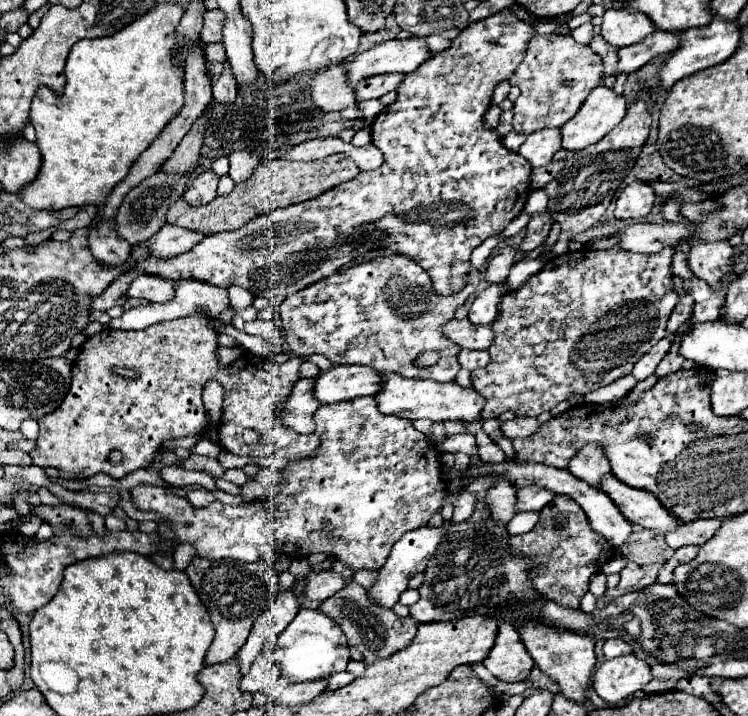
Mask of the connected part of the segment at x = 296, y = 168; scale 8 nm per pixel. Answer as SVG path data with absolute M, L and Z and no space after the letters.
M332 154L322 160L314 160L314 162L266 160L256 166L256 170L252 172L252 176L248 180L236 184L230 194L218 196L210 204L192 206L190 202L186 202L180 196L170 206L170 210L166 214L166 222L182 226L192 232L200 232L204 236L214 234L214 232L224 232L224 230L238 230L240 226L244 226L246 222L250 222L252 218L256 218L260 214L266 214L266 212L272 212L278 208L286 208L296 202L310 200L310 198L322 194L324 190L330 190L346 180L356 178L358 174L360 174L360 168L346 154Z

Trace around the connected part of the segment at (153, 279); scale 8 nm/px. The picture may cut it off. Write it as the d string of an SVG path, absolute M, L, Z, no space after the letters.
M140 274L130 282L126 294L130 298L146 298L150 302L162 302L170 300L170 292L174 292L170 280L154 274Z

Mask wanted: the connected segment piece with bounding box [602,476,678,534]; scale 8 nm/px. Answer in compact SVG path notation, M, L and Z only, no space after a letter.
M614 476L602 480L602 490L614 500L614 504L618 504L626 520L664 534L678 528L678 518L674 518L674 514L664 508L654 494L632 488Z

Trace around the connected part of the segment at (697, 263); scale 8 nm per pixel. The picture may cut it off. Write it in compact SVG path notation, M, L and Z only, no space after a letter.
M690 236L690 252L688 252L688 266L690 270L706 280L712 288L718 288L720 278L728 274L730 270L730 254L732 246L728 240L716 240L716 242L706 242L698 236Z

